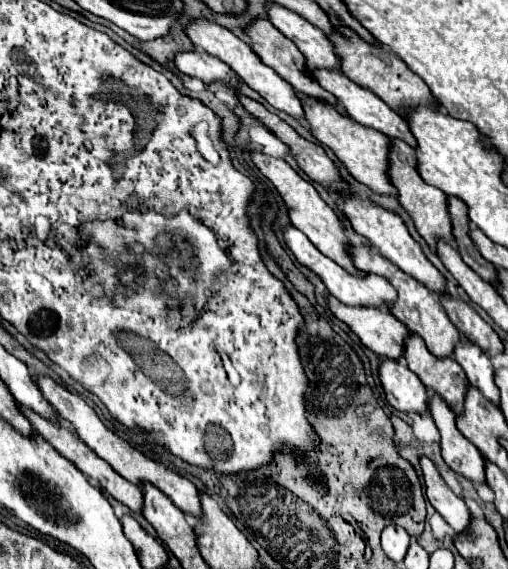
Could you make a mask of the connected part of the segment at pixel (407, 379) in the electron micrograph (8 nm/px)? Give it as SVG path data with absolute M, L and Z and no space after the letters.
M383 357L379 363L379 379L387 401L397 411L427 413L427 389L405 363Z

